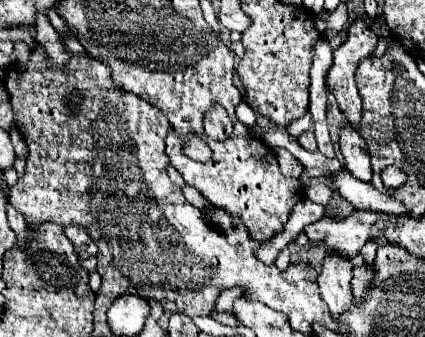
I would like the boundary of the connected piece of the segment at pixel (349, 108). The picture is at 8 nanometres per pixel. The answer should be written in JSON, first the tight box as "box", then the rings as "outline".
{"box":[328,19,378,131],"outline":[[[356,19],[350,27],[348,27],[348,39],[334,51],[334,63],[330,67],[330,73],[328,73],[328,89],[334,93],[336,101],[338,101],[338,107],[344,115],[348,125],[358,131],[360,129],[360,119],[362,119],[362,99],[358,95],[358,89],[356,89],[356,81],[354,81],[354,73],[360,65],[362,59],[370,57],[376,49],[376,43],[378,43],[378,37],[376,33],[368,27],[368,23],[364,23],[362,19]]]}

